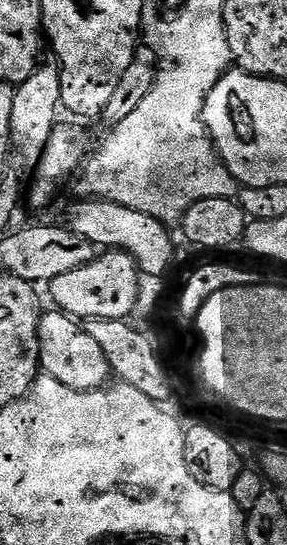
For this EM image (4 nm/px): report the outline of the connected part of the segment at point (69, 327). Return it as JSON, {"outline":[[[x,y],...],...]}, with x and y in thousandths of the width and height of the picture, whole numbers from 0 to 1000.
{"outline":[[[146,571],[129,628],[139,681],[192,694],[192,701],[220,701],[220,708],[247,708],[247,716],[279,719],[324,719],[383,703],[380,666],[359,642],[331,629],[331,620],[317,620],[307,600],[286,598],[230,572]]]}

